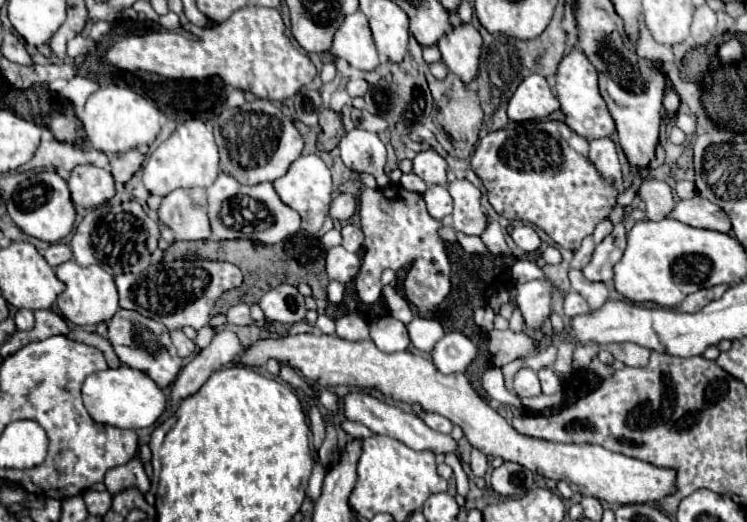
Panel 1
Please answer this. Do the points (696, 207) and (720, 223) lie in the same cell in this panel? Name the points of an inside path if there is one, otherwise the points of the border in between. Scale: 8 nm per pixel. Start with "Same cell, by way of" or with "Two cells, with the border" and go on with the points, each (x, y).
Same cell, by way of (715, 220)

